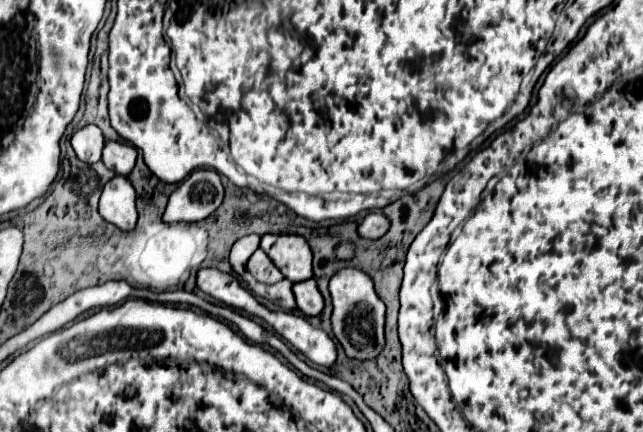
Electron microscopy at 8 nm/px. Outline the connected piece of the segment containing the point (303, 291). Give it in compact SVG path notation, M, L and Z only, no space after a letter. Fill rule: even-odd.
M314 279L294 283L292 291L296 297L296 305L304 315L320 315L320 311L324 307L324 299L322 299Z

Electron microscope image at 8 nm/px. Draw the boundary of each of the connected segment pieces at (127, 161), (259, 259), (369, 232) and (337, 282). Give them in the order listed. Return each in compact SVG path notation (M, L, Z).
M108 141L102 151L102 163L116 175L128 175L136 163L136 149L118 141Z
M256 249L248 261L248 271L260 279L262 283L276 283L280 279L284 279L284 275L280 275L280 271L276 269L276 265L268 259L268 255L264 255L264 251Z
M370 213L358 225L358 235L364 239L380 239L388 231L388 219L382 213Z
M342 267L330 279L330 297L332 297L332 333L344 347L346 355L352 359L374 359L384 347L384 313L386 307L374 291L372 279L356 269Z

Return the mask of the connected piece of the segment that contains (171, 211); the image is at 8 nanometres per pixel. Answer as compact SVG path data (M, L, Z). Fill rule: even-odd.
M200 169L188 175L170 195L164 221L188 223L206 219L224 199L220 175L210 169Z

